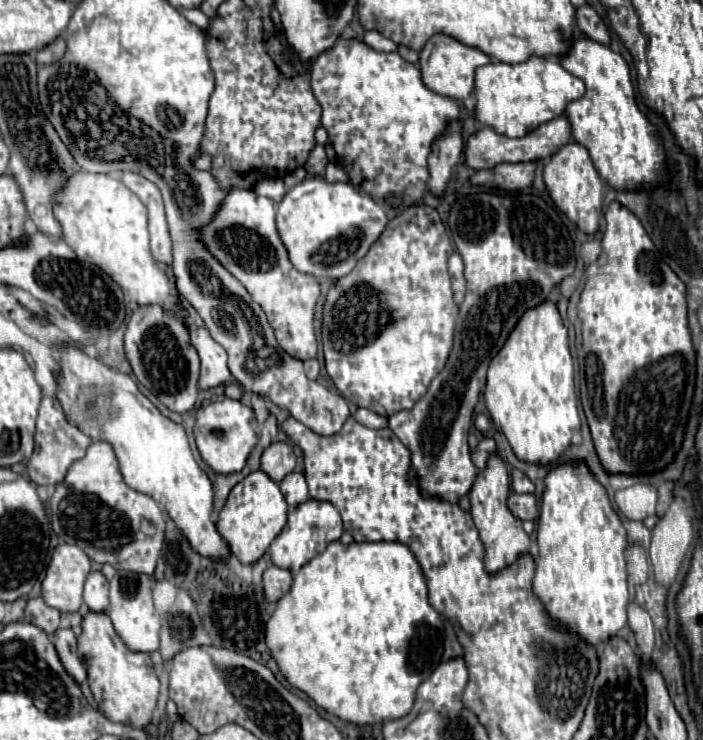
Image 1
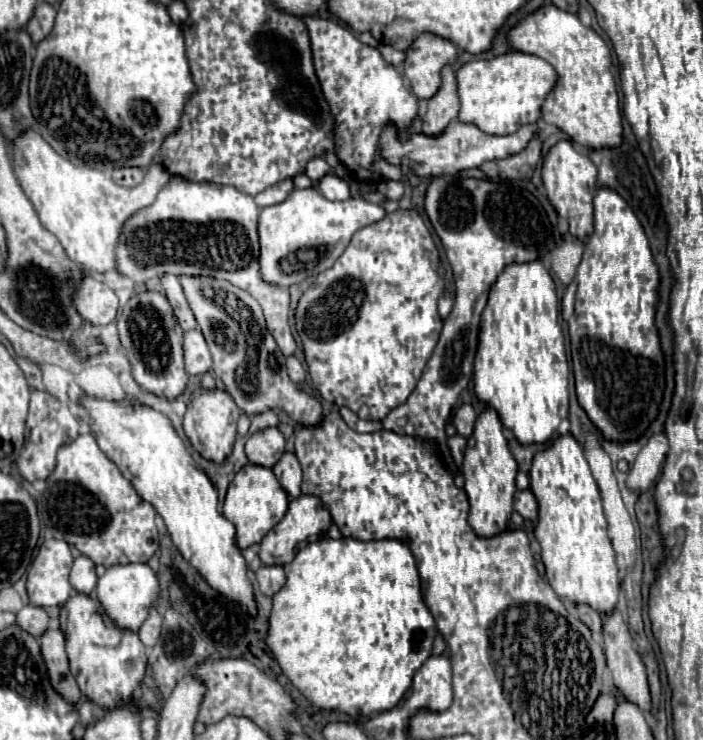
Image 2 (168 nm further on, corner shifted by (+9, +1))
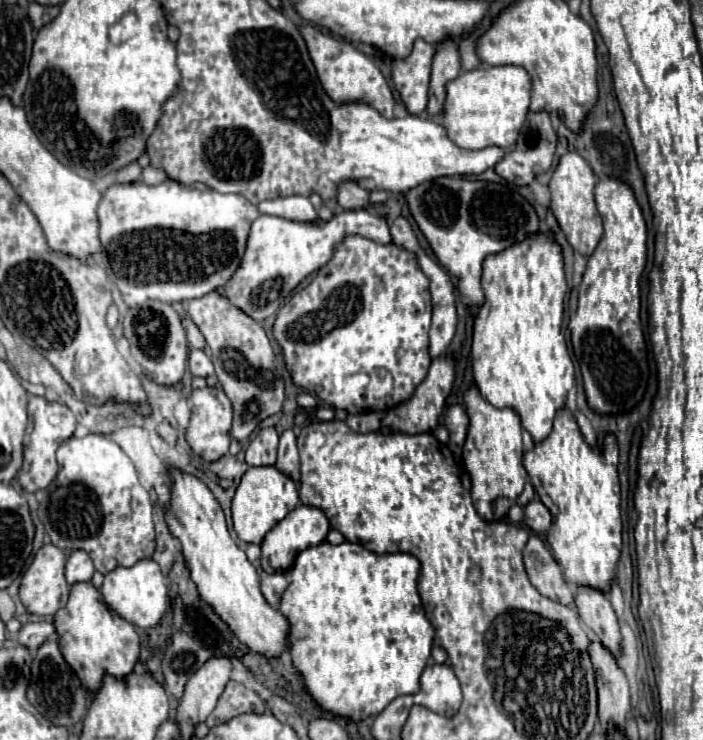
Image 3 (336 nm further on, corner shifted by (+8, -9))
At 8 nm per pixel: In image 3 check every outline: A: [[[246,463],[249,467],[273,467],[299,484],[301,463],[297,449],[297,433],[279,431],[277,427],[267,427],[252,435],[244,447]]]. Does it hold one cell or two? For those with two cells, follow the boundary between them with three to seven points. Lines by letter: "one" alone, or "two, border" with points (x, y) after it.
A: two, border (280, 431), (278, 434), (275, 465)

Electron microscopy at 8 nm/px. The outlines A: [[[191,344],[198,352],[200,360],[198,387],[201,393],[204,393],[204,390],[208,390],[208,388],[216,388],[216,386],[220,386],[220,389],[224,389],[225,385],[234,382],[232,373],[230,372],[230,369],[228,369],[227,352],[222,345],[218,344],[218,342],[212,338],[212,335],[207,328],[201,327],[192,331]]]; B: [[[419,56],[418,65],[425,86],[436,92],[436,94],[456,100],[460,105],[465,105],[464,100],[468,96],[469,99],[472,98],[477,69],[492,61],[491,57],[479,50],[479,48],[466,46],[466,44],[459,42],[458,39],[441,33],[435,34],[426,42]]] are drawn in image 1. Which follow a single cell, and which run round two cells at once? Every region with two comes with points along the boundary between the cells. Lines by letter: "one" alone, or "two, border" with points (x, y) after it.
A: one
B: one

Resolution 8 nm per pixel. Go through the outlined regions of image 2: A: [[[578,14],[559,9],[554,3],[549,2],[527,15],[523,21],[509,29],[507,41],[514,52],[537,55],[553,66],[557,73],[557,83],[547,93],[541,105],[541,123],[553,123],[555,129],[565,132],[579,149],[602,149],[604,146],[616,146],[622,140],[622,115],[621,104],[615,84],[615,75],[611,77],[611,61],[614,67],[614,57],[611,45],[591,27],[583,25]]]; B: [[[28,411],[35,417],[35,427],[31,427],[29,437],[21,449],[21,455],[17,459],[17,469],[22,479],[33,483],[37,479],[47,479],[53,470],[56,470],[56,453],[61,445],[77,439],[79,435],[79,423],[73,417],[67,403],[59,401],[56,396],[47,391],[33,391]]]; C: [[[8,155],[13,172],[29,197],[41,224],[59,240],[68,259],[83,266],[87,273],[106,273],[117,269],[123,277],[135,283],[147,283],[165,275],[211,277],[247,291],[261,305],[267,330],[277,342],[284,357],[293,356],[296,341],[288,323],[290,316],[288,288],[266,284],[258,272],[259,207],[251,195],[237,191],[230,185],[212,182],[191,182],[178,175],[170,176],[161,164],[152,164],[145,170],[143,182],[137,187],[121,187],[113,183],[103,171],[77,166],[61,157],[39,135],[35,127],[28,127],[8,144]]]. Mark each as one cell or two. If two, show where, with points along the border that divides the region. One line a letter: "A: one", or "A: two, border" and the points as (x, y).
A: one
B: one
C: two, border (170, 176), (156, 194), (154, 201), (139, 208), (121, 226), (113, 252), (116, 268)

